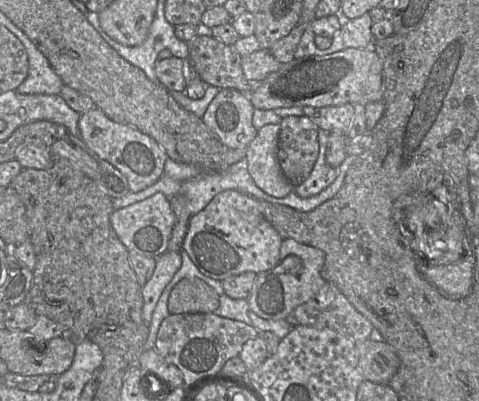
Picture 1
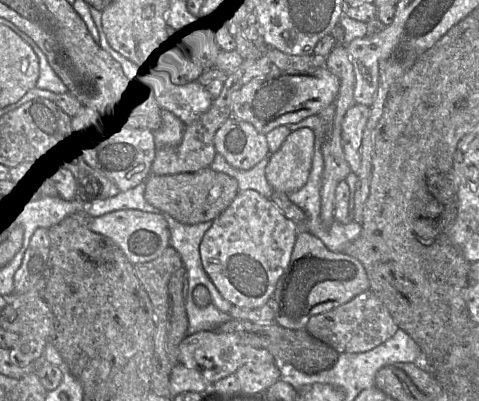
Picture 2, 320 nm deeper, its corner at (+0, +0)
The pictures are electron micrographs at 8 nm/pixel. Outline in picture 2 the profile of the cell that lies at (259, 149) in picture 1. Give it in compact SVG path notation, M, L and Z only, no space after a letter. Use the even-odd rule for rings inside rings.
M300 128L292 131L281 147L270 154L265 169L267 181L274 191L289 194L302 188L308 180L314 154L315 132L311 128Z

